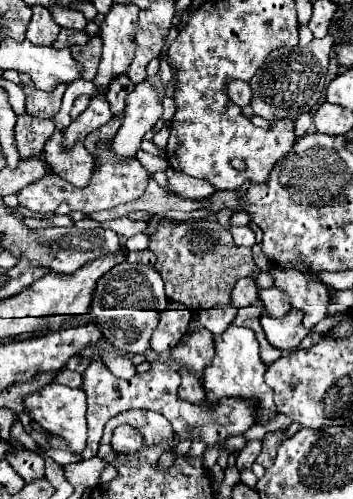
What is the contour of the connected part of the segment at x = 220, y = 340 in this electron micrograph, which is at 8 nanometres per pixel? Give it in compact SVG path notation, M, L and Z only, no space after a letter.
M230 324L222 334L214 336L214 362L210 362L210 366L206 366L206 372L204 372L206 398L212 404L216 404L218 398L230 398L230 396L254 398L254 400L258 400L260 412L262 412L260 424L264 424L266 420L276 416L276 408L274 408L274 400L272 400L274 390L270 390L270 386L266 386L264 372L266 372L266 364L260 358L260 348L258 348L254 330Z

